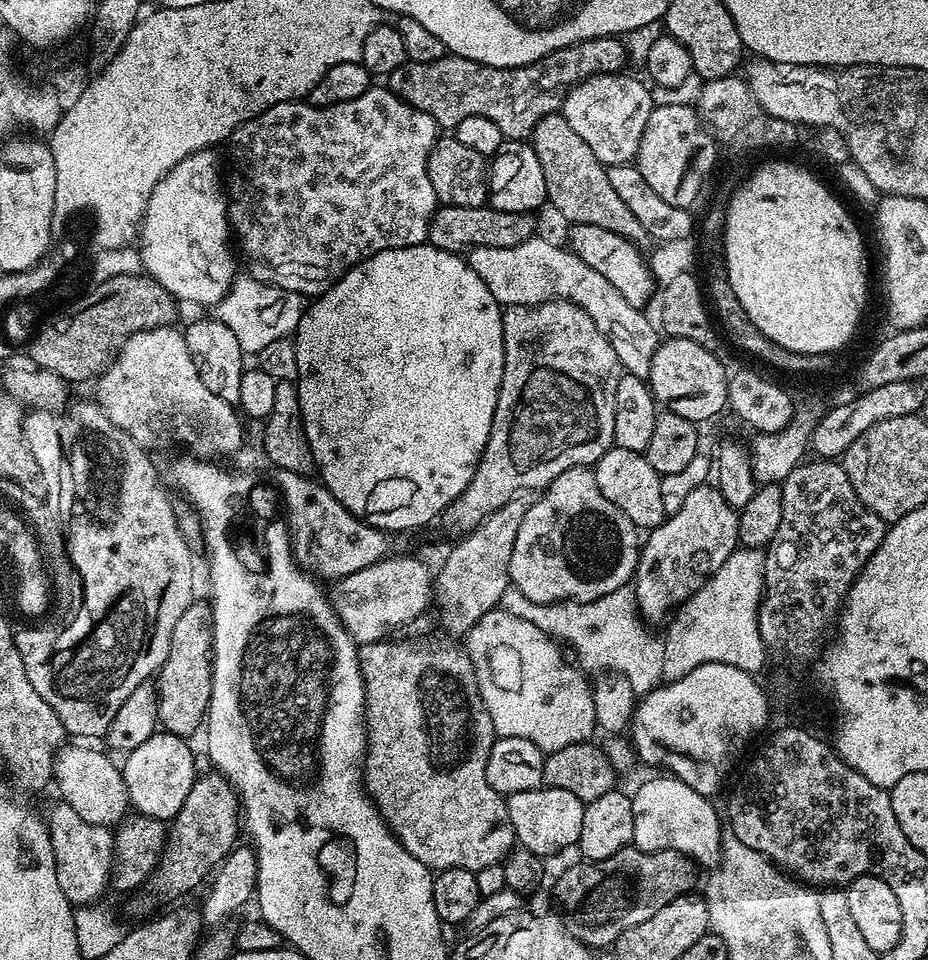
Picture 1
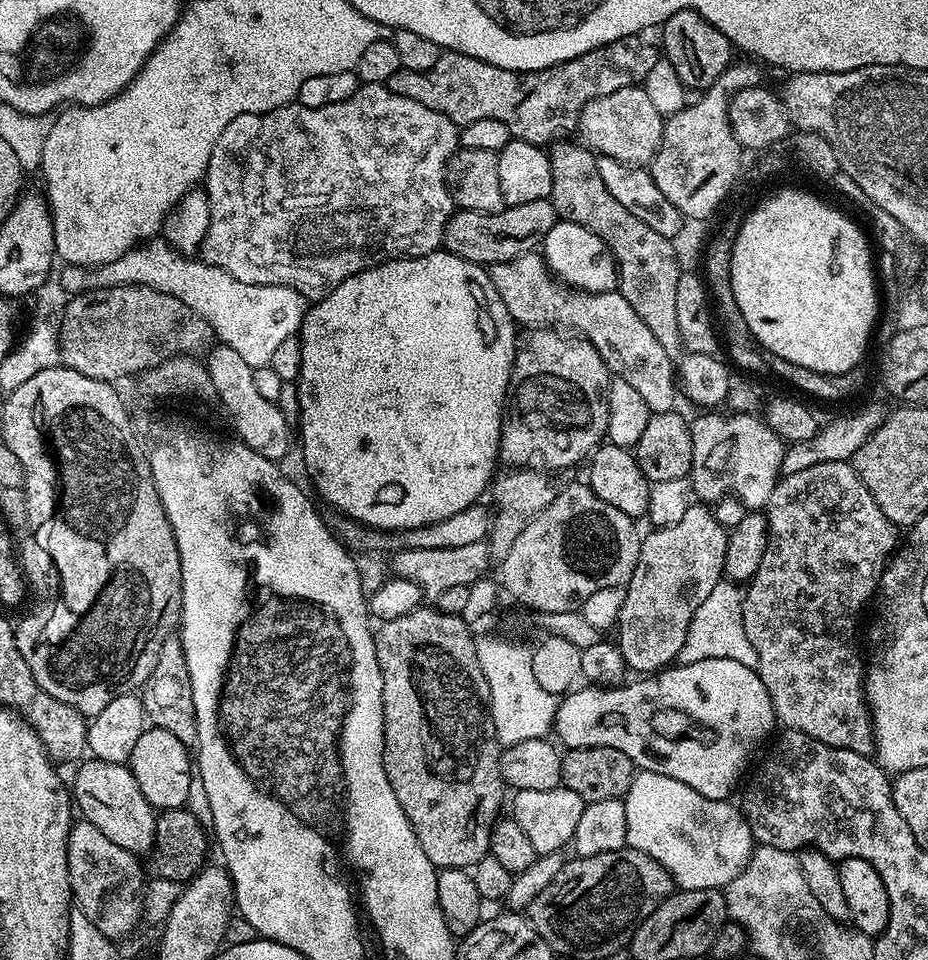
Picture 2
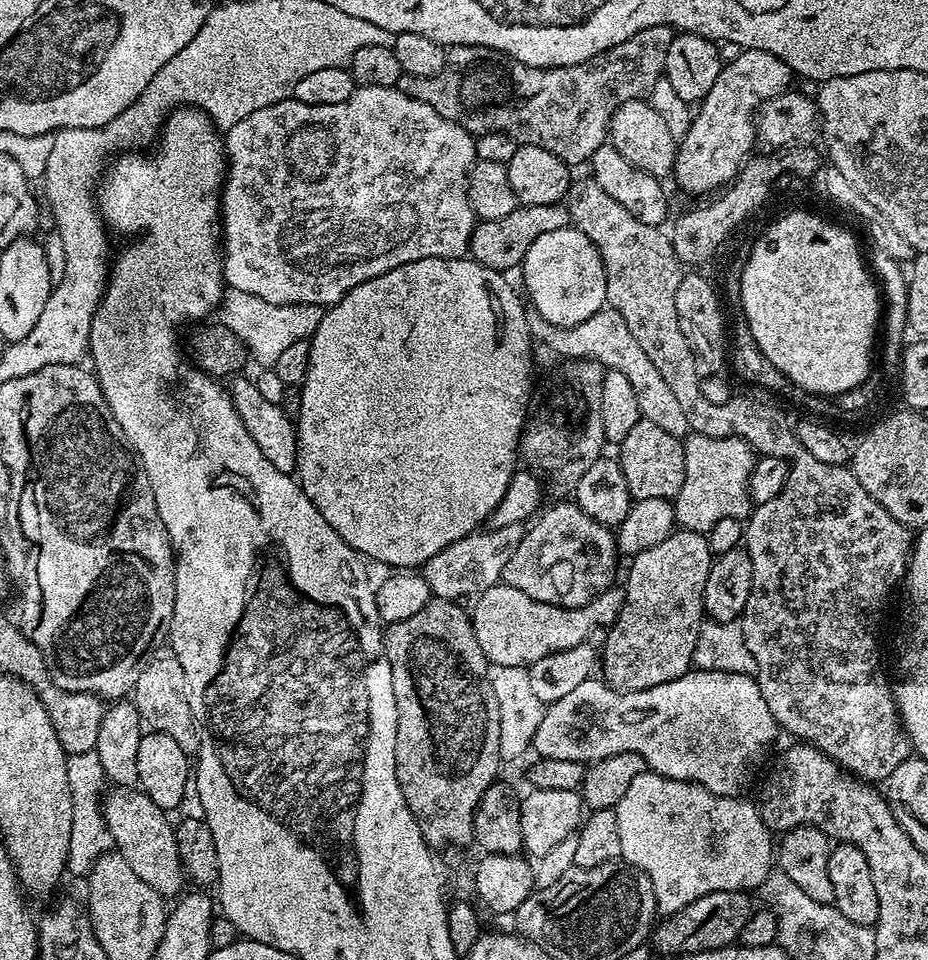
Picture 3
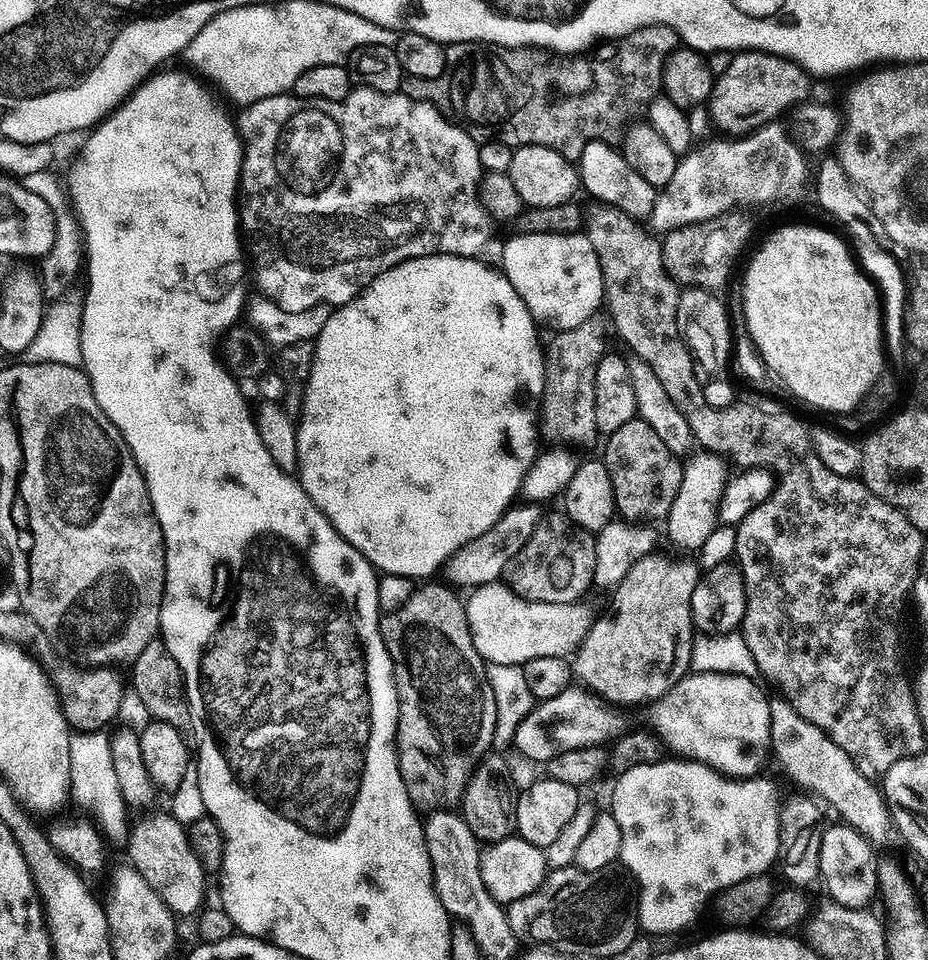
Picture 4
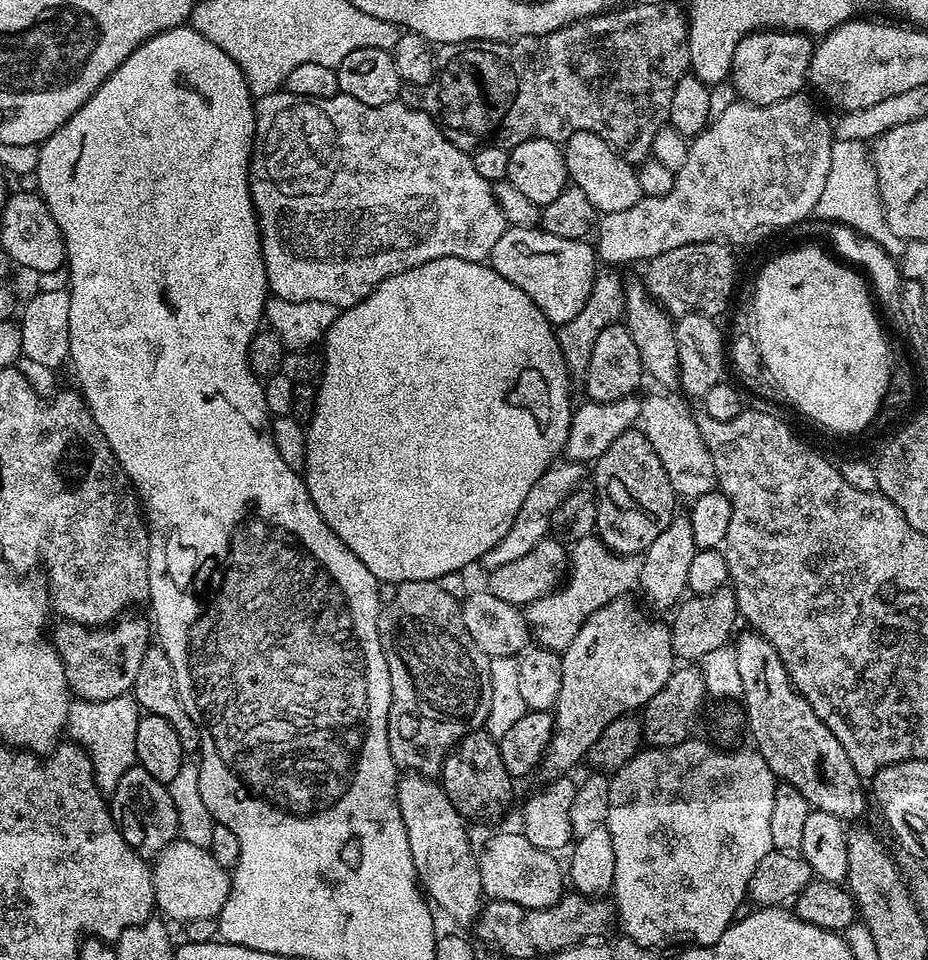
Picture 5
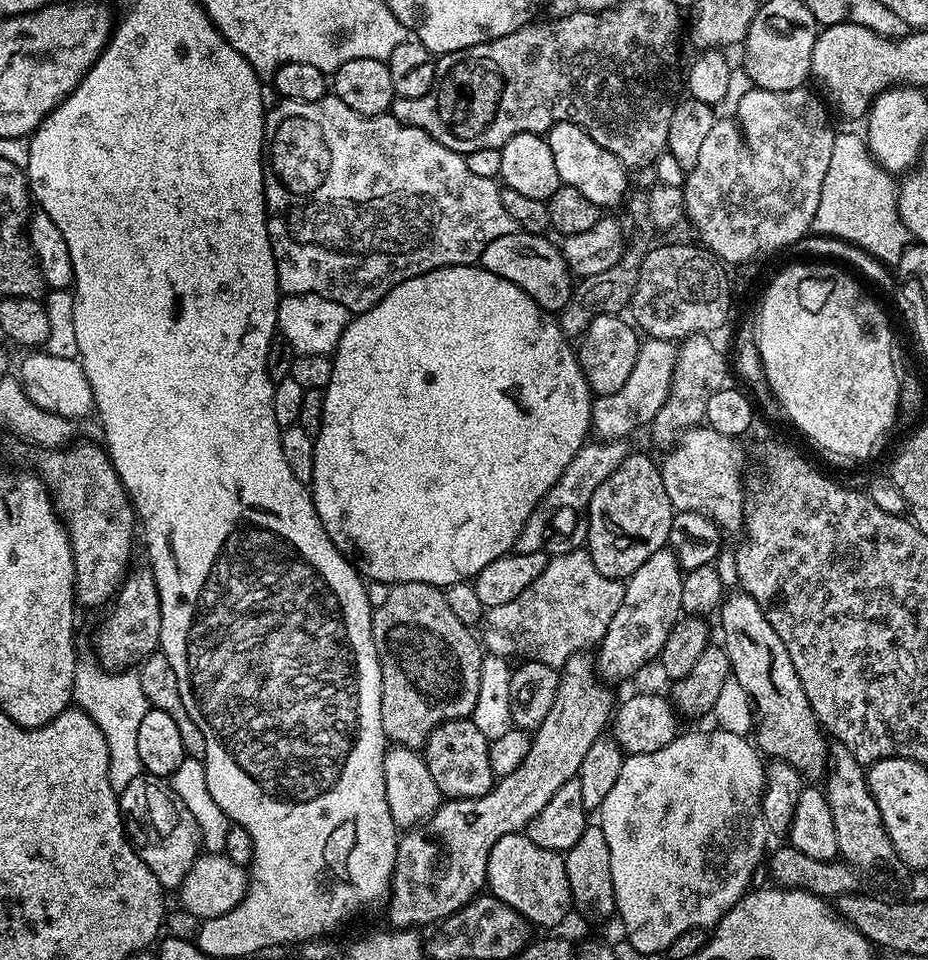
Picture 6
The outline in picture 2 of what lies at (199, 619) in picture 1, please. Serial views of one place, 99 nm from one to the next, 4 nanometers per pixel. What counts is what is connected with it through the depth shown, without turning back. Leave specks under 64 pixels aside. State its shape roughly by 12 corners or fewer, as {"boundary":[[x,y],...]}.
{"boundary":[[179,635],[162,642],[140,701],[147,723],[196,742],[190,670]]}

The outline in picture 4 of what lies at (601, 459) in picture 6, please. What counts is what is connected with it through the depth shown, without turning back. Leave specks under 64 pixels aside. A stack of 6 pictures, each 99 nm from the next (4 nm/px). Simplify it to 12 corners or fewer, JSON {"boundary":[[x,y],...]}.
{"boundary":[[520,502],[448,559],[447,579],[471,590],[497,583],[540,525]]}

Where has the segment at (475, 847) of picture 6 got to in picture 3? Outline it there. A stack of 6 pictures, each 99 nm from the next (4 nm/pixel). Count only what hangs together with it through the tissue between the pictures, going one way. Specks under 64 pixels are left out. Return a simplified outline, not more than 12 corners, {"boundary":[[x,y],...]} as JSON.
{"boundary":[[673,530],[631,557],[602,676],[622,692],[693,667],[713,559]]}

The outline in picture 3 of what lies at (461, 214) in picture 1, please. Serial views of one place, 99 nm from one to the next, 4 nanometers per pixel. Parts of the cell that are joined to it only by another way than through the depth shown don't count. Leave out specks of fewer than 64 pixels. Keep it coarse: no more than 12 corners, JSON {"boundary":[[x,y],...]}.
{"boundary":[[563,202],[480,220],[471,259],[507,273],[542,234],[571,225]]}

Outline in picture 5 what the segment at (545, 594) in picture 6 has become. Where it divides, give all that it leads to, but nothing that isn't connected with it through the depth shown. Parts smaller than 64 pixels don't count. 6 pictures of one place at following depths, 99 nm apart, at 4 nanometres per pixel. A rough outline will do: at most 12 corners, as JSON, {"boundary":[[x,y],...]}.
{"boundary":[[599,535],[571,545],[566,583],[523,609],[535,643],[562,650],[639,585],[639,555]]}

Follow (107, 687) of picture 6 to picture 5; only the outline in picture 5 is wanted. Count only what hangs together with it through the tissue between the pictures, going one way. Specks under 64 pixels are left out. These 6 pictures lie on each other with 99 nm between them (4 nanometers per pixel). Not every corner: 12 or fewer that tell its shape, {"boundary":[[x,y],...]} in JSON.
{"boundary":[[73,699],[66,732],[101,792],[136,764],[138,705]]}

